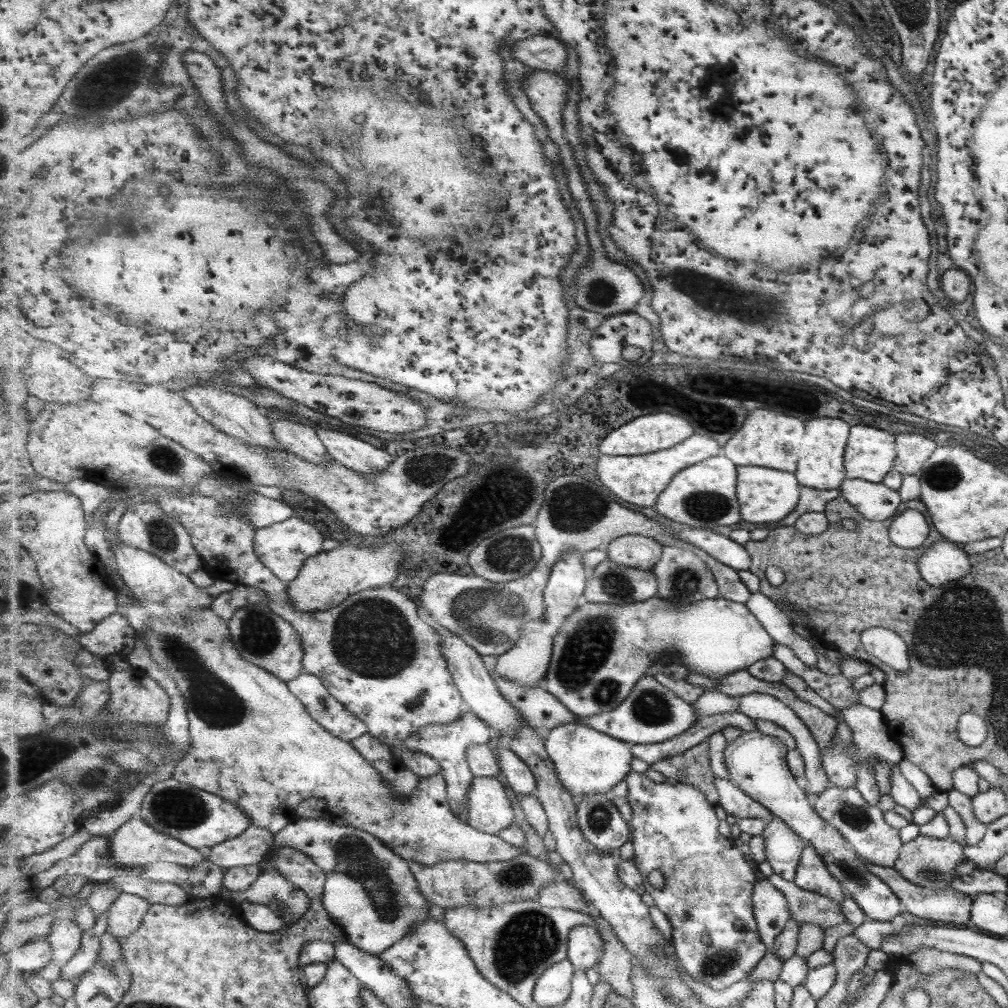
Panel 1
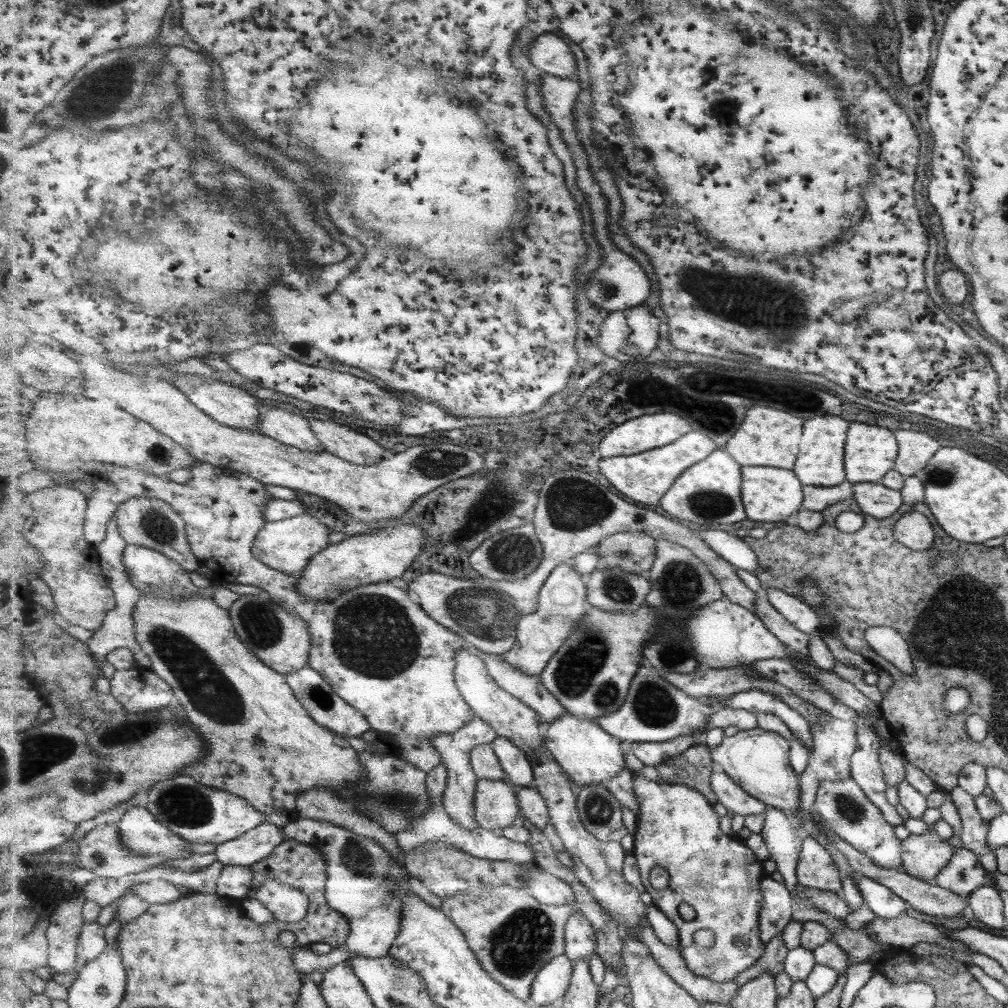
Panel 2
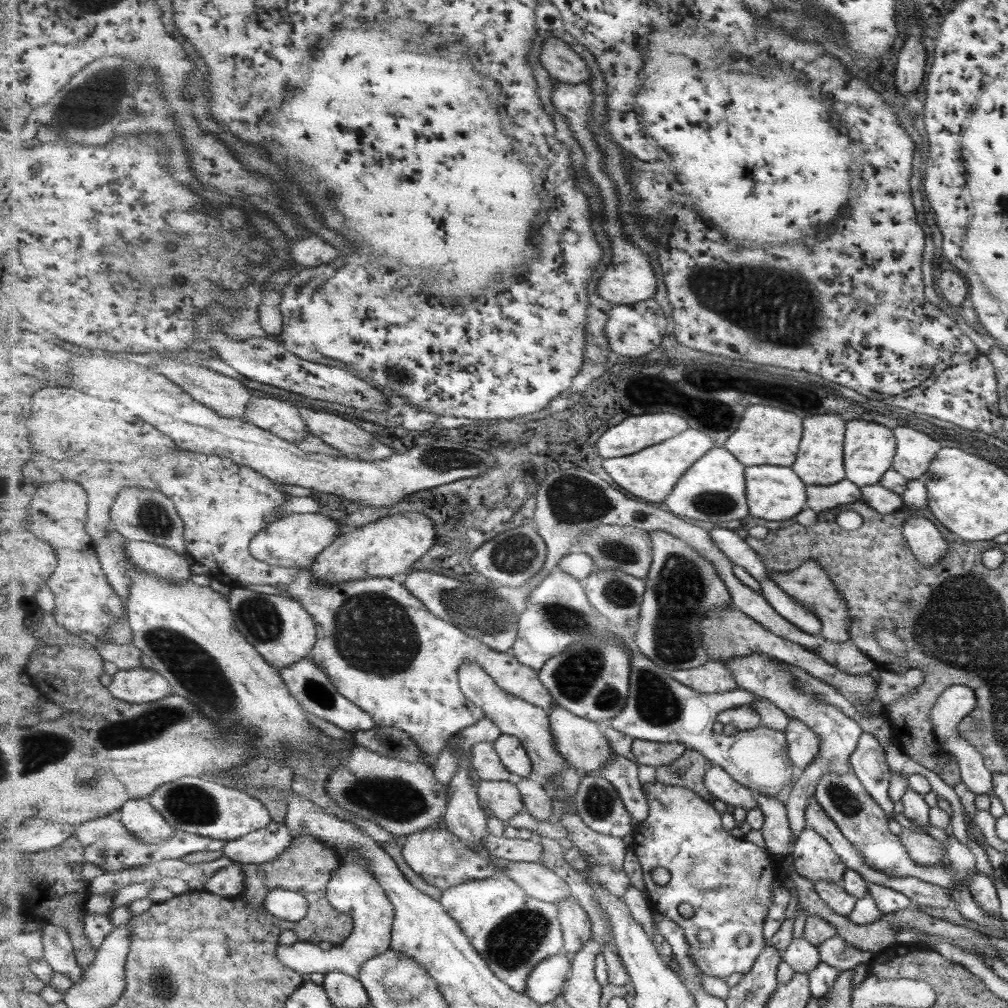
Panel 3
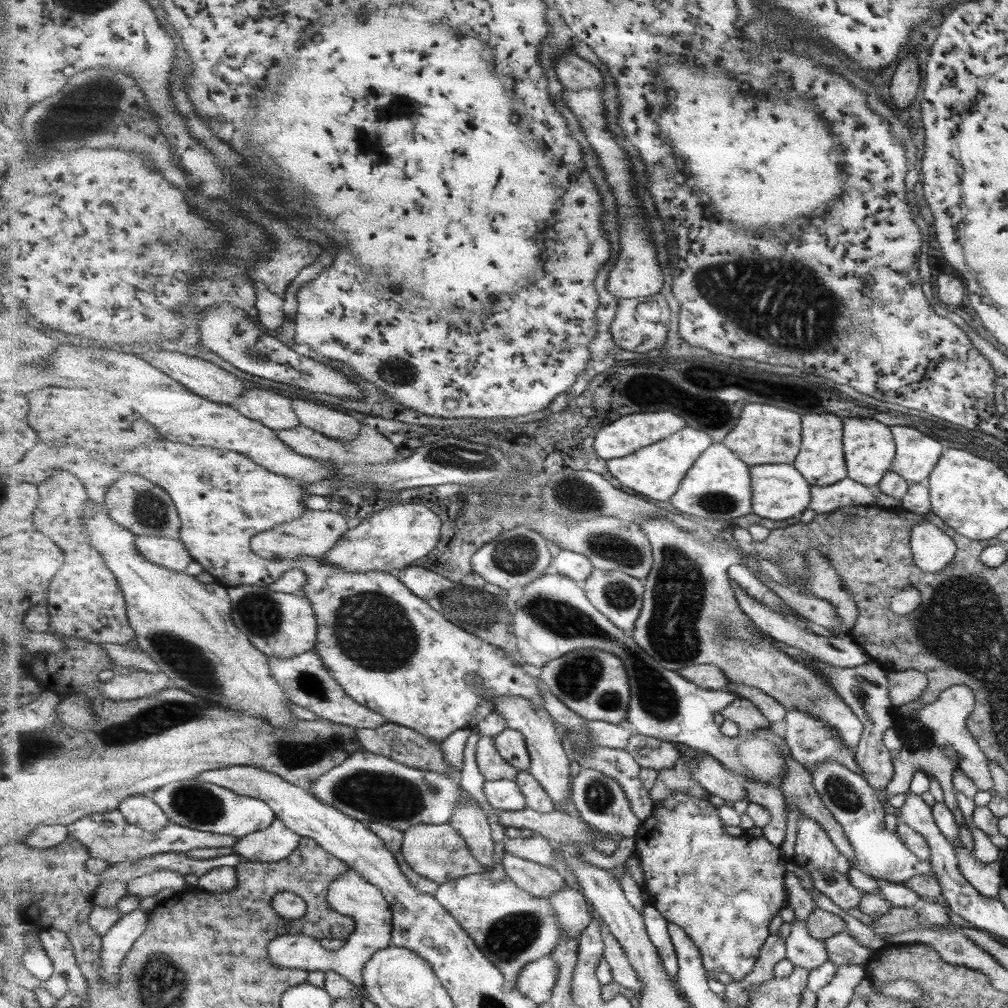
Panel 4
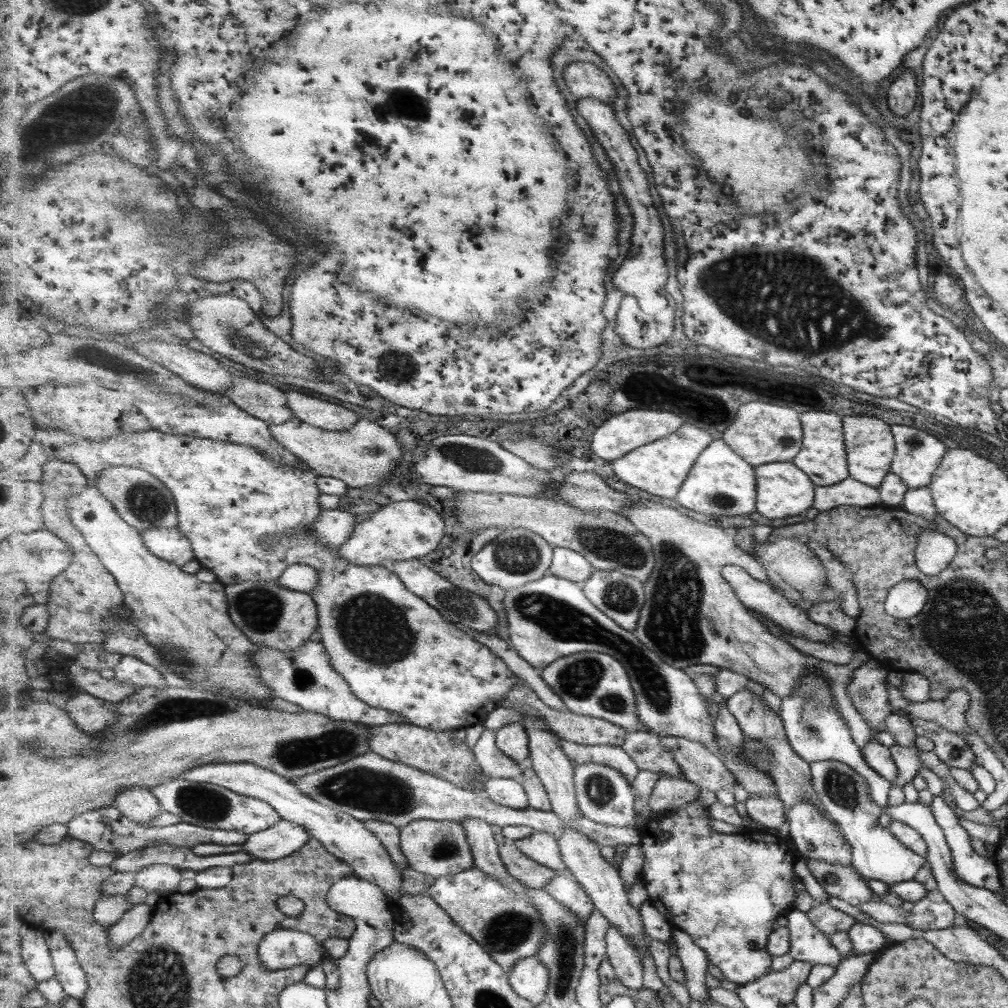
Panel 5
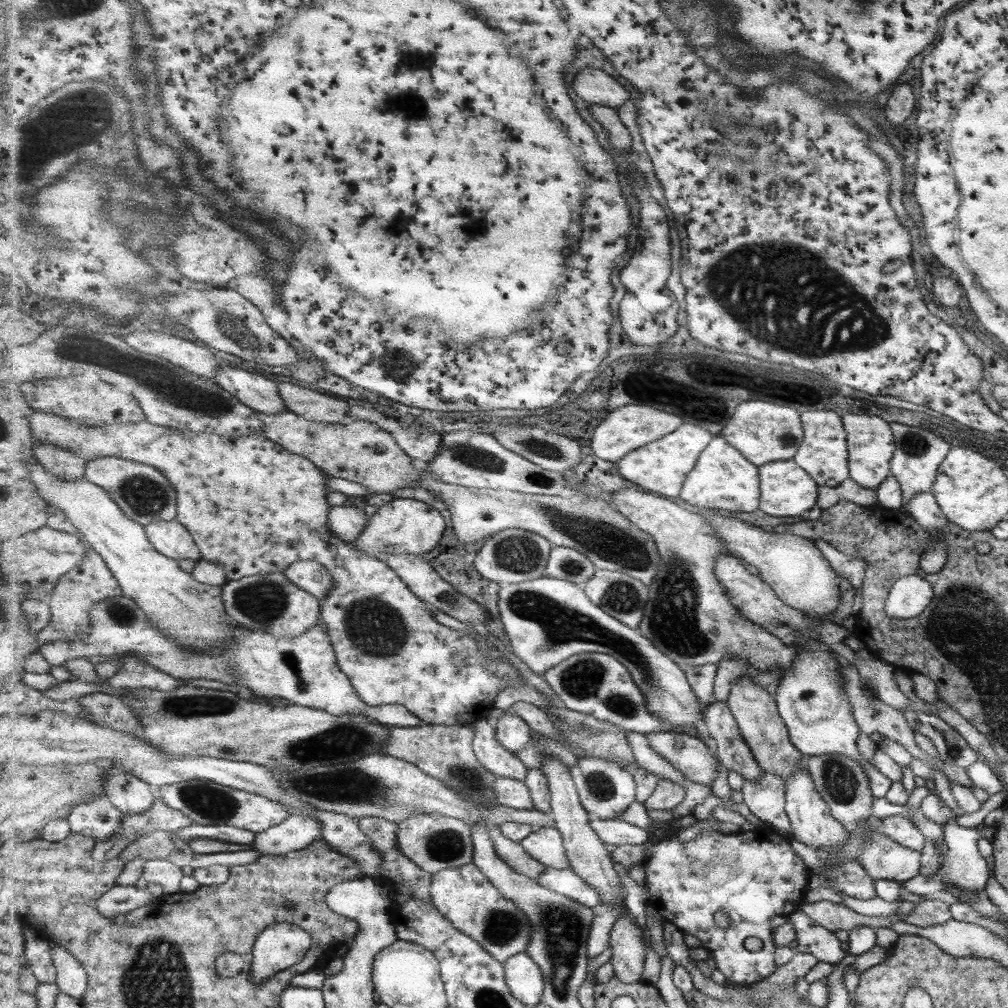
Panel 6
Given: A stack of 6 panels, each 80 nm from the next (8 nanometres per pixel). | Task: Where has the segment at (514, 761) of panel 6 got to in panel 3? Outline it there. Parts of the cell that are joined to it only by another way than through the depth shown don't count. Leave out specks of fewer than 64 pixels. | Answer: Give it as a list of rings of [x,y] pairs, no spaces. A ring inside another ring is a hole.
[[[481,742],[472,746],[471,759],[473,768],[477,772],[481,780],[507,780],[517,785],[520,776],[513,774],[507,770],[507,767],[503,764],[499,753],[494,749],[494,743]]]

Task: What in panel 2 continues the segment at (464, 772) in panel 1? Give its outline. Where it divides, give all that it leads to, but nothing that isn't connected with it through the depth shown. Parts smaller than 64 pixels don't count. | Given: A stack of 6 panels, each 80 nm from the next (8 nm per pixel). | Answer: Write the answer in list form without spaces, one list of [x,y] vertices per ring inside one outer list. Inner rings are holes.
[[[475,717],[455,732],[439,733],[432,738],[434,747],[441,754],[442,762],[449,771],[443,806],[445,806],[446,812],[451,815],[451,818],[469,832],[481,828],[481,825],[475,819],[475,796],[477,796],[477,785],[480,779],[472,767],[471,753],[475,747],[481,744],[491,744],[498,736],[498,732],[495,732],[495,729],[486,720]]]

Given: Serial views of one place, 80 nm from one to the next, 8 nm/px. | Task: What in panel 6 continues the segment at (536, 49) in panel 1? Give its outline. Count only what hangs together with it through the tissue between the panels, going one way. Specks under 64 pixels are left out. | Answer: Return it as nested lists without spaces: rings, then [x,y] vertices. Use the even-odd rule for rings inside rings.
[[[583,68],[573,84],[575,92],[585,98],[587,102],[603,104],[603,106],[617,108],[622,107],[631,94],[627,92],[625,86],[621,86],[615,78],[605,74],[603,70],[597,68]]]

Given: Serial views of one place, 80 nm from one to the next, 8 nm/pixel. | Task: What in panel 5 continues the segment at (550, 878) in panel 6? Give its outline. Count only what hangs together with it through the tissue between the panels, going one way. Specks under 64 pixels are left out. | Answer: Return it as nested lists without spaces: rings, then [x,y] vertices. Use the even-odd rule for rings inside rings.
[[[568,872],[557,874],[546,890],[561,904],[570,908],[578,918],[588,919],[596,909],[594,900],[587,894],[586,889]]]

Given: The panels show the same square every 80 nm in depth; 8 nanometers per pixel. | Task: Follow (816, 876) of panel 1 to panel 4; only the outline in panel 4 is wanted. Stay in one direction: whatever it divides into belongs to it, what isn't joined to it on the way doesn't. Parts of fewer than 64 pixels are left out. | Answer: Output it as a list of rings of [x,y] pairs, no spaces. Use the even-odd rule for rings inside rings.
[[[799,813],[797,822],[799,825],[793,863],[808,872],[825,869],[846,874],[850,871],[851,863],[847,861],[847,857],[843,857],[843,854],[835,849],[831,838],[827,837],[827,833],[815,821]]]

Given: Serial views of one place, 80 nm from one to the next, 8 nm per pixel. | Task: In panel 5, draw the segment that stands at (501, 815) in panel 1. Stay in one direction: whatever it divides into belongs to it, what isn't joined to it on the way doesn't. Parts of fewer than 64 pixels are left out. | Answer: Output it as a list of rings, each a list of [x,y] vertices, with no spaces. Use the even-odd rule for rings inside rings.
[[[489,778],[484,788],[485,795],[495,803],[515,809],[530,808],[526,788],[517,779]]]

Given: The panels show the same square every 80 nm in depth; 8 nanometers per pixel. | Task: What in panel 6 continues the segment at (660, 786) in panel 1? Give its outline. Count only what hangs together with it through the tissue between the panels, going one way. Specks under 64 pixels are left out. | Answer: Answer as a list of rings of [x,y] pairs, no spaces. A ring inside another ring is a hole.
[[[669,826],[669,828],[665,830],[665,834],[658,837],[653,837],[651,831],[649,831],[649,834],[651,835],[650,841],[653,846],[650,849],[650,857],[645,862],[647,866],[647,880],[645,885],[648,887],[648,905],[656,909],[663,920],[676,925],[683,934],[689,933],[699,938],[701,943],[703,943],[704,948],[709,949],[710,954],[712,954],[712,958],[714,959],[718,970],[721,973],[724,973],[727,983],[739,987],[747,987],[749,985],[753,986],[754,982],[765,980],[770,974],[773,974],[778,967],[778,964],[776,963],[777,945],[775,945],[774,938],[775,930],[773,929],[773,926],[771,926],[771,920],[777,915],[783,914],[789,916],[792,912],[800,910],[800,905],[802,904],[801,900],[804,899],[808,878],[810,876],[807,866],[801,861],[801,858],[799,858],[799,854],[795,852],[795,849],[793,849],[790,842],[790,836],[781,833],[780,831],[776,831],[775,829],[754,829],[753,831],[742,831],[737,834],[729,835],[719,834],[719,832],[701,831],[697,837],[689,842],[677,842],[677,840],[673,840],[677,831],[678,830],[673,828],[673,826]],[[720,910],[730,918],[729,928],[719,928],[719,926],[717,926],[718,922],[716,921],[715,915]],[[751,937],[756,937],[762,941],[763,946],[761,950],[751,951],[745,948],[745,940]]]

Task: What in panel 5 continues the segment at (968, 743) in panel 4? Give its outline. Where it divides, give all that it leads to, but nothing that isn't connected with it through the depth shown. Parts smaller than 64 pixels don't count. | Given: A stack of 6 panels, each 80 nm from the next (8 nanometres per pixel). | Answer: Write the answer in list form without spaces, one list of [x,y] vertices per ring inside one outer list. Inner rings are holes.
[[[886,680],[888,703],[894,714],[905,715],[909,719],[922,718],[932,720],[941,728],[962,736],[965,730],[970,730],[964,722],[964,712],[968,707],[968,694],[963,689],[955,689],[946,694],[941,700],[911,702],[900,696],[897,687]]]

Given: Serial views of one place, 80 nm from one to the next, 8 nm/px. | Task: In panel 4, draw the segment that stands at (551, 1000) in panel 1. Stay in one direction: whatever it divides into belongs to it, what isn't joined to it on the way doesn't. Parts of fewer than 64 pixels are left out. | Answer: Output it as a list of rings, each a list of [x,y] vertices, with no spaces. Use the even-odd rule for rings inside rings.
[[[547,955],[530,962],[523,969],[517,988],[537,1004],[549,1003],[559,975],[559,963]]]

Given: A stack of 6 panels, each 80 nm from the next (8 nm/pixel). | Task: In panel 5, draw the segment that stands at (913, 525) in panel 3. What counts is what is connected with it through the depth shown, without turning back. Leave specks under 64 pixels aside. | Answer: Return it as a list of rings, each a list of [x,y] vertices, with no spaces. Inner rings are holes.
[[[930,526],[916,538],[915,565],[923,574],[933,576],[951,564],[955,551],[954,540]]]

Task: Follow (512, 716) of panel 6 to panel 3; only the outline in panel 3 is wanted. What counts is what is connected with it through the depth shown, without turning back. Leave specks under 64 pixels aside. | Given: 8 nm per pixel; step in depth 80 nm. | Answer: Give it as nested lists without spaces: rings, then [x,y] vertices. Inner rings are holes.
[[[502,734],[495,742],[494,749],[499,753],[503,764],[509,772],[527,778],[533,776],[533,764],[530,753],[523,748],[522,740],[518,736]]]

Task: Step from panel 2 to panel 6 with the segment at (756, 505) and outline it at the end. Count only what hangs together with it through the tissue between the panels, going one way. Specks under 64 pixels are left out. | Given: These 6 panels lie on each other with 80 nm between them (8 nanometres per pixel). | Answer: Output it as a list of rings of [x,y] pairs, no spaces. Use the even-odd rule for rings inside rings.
[[[794,459],[780,460],[760,466],[762,500],[760,510],[771,516],[799,516],[817,503],[818,484],[799,468]]]

